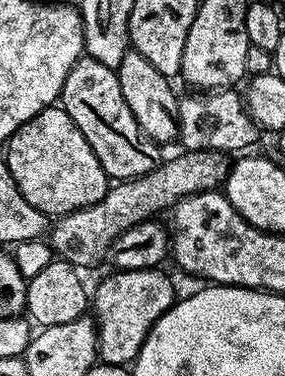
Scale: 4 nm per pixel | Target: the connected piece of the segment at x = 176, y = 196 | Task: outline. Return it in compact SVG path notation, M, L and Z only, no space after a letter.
M183 151L181 155L171 160L163 159L157 168L134 180L115 183L100 202L57 217L48 232L48 241L58 251L55 253L75 268L85 270L107 259L114 239L124 234L124 230L157 217L165 208L166 211L173 209L186 196L212 192L225 185L231 166L227 153Z

